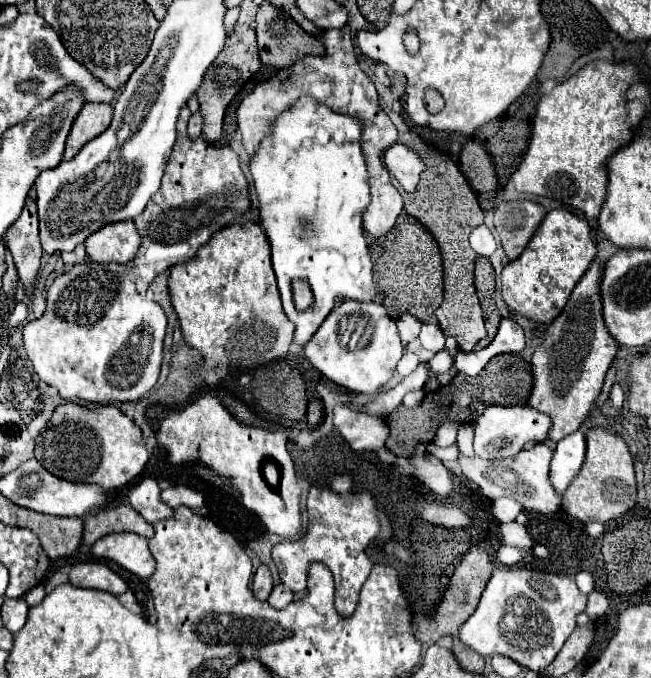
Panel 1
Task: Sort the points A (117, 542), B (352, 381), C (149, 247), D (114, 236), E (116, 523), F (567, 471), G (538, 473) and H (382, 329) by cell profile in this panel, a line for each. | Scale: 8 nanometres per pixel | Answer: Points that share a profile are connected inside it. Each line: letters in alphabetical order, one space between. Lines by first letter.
A
B H
C
D
E
F
G

